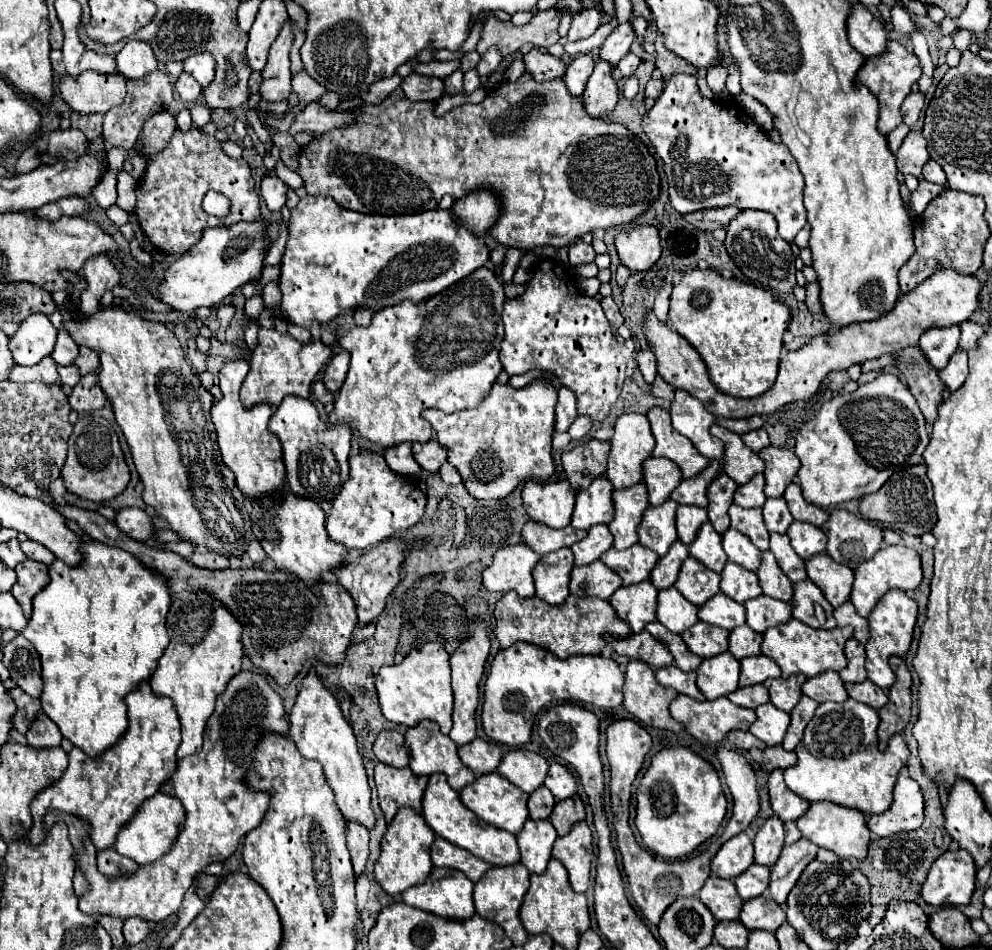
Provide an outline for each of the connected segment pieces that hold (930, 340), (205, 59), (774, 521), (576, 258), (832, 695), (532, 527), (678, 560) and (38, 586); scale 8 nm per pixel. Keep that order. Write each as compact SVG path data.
M958 326L930 328L922 334L920 348L936 370L944 370L950 356L958 348L958 338L960 338L960 328Z
M200 52L190 56L188 60L184 60L184 72L192 74L200 86L208 86L214 80L214 72L216 72L216 62L212 58L212 54L208 52Z
M768 498L764 504L764 522L768 532L786 534L788 526L794 522L784 498Z
M578 240L578 242L574 242L574 244L570 246L568 256L570 256L570 264L572 264L572 266L578 266L578 264L588 264L588 262L592 262L594 256L596 256L596 252L594 252L592 246L588 246L588 244L584 244L584 242Z
M828 670L816 678L808 678L802 686L802 692L806 696L810 696L812 700L816 700L818 704L828 702L828 700L832 700L832 702L848 700L848 692L844 688L842 678L838 676L838 672L832 672L832 670Z
M528 522L522 528L522 536L524 542L538 554L548 554L554 550L560 550L564 546L572 546L574 542L582 540L586 536L584 530L574 530L572 526L566 526L562 530L552 530L544 524L536 524L536 522Z
M676 540L672 544L672 548L668 550L666 556L662 556L656 564L656 568L652 570L652 584L658 588L658 590L666 590L670 586L674 586L674 582L678 580L678 572L680 572L680 566L684 564L684 560L688 558L688 546L684 546L680 540Z
M24 560L16 568L16 584L12 586L12 596L18 600L18 604L24 610L24 616L30 618L32 614L32 598L50 582L48 578L48 566L34 560Z

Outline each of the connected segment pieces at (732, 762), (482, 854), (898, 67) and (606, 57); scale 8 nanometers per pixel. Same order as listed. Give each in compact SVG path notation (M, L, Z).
M718 748L716 756L720 760L726 784L730 788L732 800L734 800L734 814L728 826L724 828L720 840L726 842L732 836L744 832L748 824L756 818L758 814L758 790L756 790L756 776L748 760L738 754L736 750L728 748Z
M432 774L428 788L424 792L424 802L422 802L422 816L426 820L426 824L444 840L472 852L474 856L486 860L492 866L512 866L520 862L520 848L516 842L514 834L508 834L506 830L494 828L482 820L476 818L476 814L472 814L472 810L468 810L462 800L460 794L456 790L452 790L448 786L448 780L444 778L444 774Z
M888 40L888 50L884 50L884 54L880 58L866 58L866 62L862 64L862 68L858 70L856 76L856 84L866 86L876 98L878 98L878 130L886 136L890 134L900 122L900 106L904 102L904 98L910 94L912 84L920 78L922 74L922 66L918 62L918 58L910 52L906 52L906 48L896 42L896 40Z
M624 22L620 24L608 38L606 42L602 44L602 52L600 52L600 58L604 62L608 62L610 66L616 66L620 62L620 58L630 50L630 44L634 42L636 34L630 26L630 22Z

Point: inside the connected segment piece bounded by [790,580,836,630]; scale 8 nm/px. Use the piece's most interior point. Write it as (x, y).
(806, 593)

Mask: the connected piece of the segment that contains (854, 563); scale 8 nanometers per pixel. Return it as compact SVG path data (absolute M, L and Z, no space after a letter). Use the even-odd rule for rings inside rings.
M844 508L834 510L822 530L828 536L826 552L852 570L870 560L882 546L882 530Z

